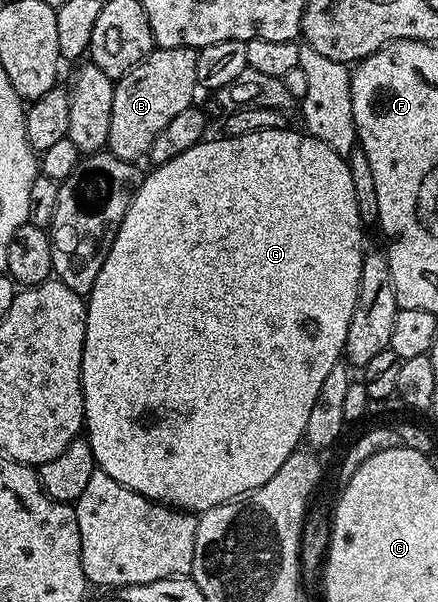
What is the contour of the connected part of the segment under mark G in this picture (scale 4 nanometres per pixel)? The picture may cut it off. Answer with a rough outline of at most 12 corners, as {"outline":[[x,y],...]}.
{"outline":[[349,162],[150,168],[87,295],[96,468],[263,487],[345,351]]}

